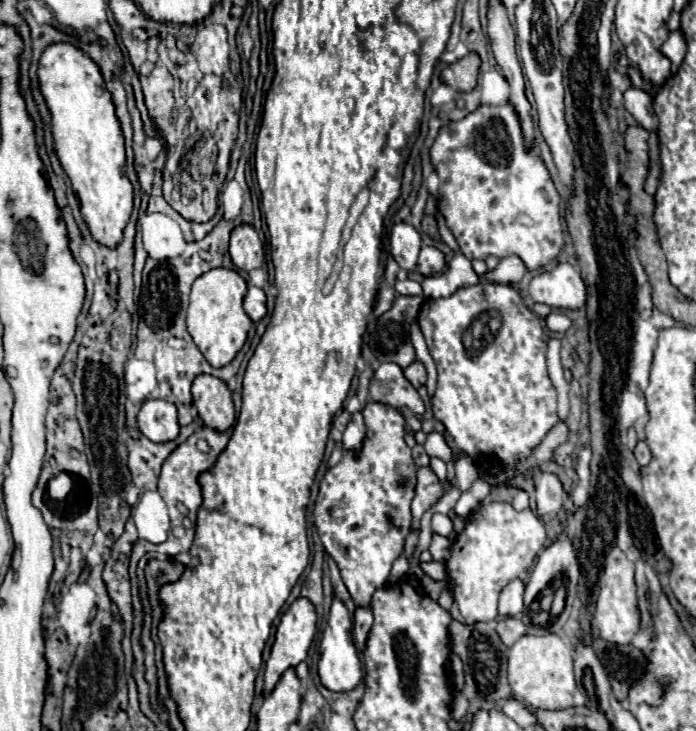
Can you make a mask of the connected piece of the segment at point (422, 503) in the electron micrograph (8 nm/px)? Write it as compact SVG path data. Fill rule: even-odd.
M420 467L416 471L416 489L414 489L414 499L412 499L412 531L418 531L422 515L442 499L442 495L448 489L448 481L440 483L438 477L430 467Z

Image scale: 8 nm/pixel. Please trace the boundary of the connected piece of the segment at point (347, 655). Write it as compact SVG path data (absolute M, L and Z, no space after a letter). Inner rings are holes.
M334 599L332 609L330 609L330 619L328 627L324 629L324 637L320 643L320 661L318 661L318 675L320 681L326 689L342 693L342 691L352 691L358 687L358 683L364 679L362 673L362 663L358 659L358 651L352 641L352 621L348 615L348 609L340 599Z

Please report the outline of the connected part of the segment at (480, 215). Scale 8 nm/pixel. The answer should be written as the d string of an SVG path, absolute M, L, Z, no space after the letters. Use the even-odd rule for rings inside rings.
M480 105L460 121L450 121L438 131L438 137L430 149L430 161L438 173L440 187L436 193L438 211L444 215L446 227L456 237L460 251L468 259L486 259L494 255L498 259L518 255L528 271L536 271L556 261L564 233L560 225L560 195L552 183L552 177L536 149L526 149L520 119L514 105Z

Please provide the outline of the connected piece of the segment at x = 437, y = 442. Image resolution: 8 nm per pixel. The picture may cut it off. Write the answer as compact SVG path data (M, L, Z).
M428 433L428 439L424 443L424 449L430 457L440 457L447 465L447 479L451 482L452 487L455 486L455 467L452 455L450 455L450 447L446 445L444 437L440 433Z

